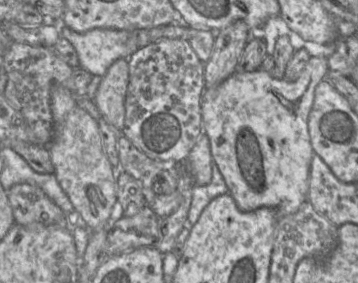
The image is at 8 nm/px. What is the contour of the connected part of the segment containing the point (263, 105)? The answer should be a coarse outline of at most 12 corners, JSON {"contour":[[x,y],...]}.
{"contour":[[328,59],[298,79],[237,70],[201,100],[241,211],[307,201],[308,117]]}

